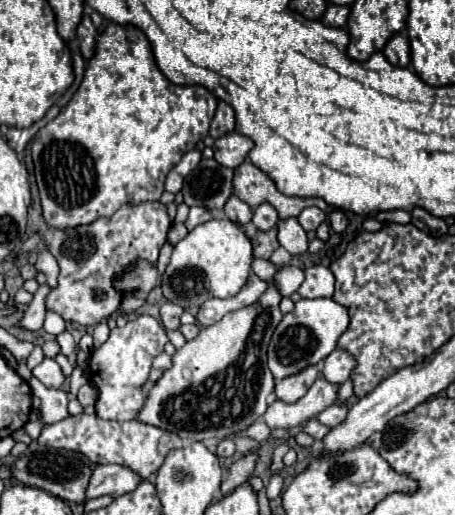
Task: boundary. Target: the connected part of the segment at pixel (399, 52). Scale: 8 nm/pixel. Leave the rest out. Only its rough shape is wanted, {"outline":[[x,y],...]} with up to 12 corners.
{"outline":[[405,32],[389,38],[383,54],[393,66],[409,64],[409,38]]}

